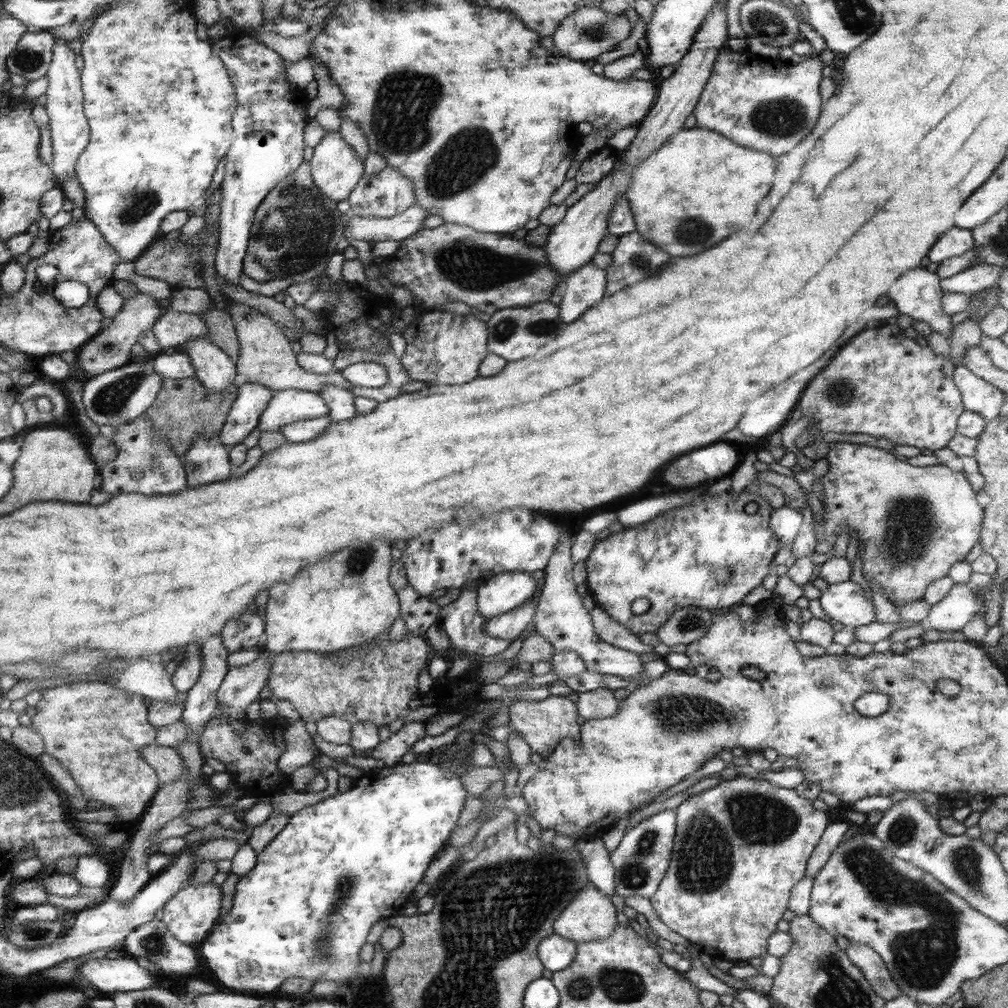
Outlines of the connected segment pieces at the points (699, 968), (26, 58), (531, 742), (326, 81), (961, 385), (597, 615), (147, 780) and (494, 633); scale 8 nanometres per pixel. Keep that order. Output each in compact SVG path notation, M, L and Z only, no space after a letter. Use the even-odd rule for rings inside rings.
M693 945L686 947L685 956L689 958L692 966L686 972L682 972L682 977L686 978L695 990L715 992L718 996L729 994L734 998L735 989L725 985L725 983L708 973L707 969L700 963L697 957L698 953L699 951Z
M51 30L25 33L16 49L8 56L8 69L28 81L45 76L54 57L57 40Z
M551 696L541 701L525 701L524 699L511 704L507 708L509 717L508 727L515 730L523 736L523 740L527 743L530 750L538 752L544 762L552 750L556 748L559 742L569 737L573 739L574 744L579 744L579 724L577 720L577 708L573 702L569 702L567 697Z
M310 52L308 53L307 60L313 64L314 87L312 89L313 94L306 105L306 114L310 118L314 118L315 114L324 108L332 108L337 111L338 108L341 108L344 99L343 93L335 82L331 80L327 69L312 60Z
M962 364L957 365L953 378L957 390L960 391L964 410L978 414L985 422L998 416L1003 392L971 374Z
M594 605L589 613L591 624L593 624L593 632L595 632L595 636L597 636L599 642L609 644L609 646L615 646L615 648L631 652L637 656L645 653L655 654L653 647L643 644L623 624L611 620L601 606Z
M73 680L43 692L43 700L36 707L37 713L32 717L31 724L45 739L45 754L61 760L61 766L81 786L87 801L102 802L103 808L115 811L118 818L116 826L122 827L132 820L138 820L161 785L156 772L141 758L141 752L138 752L142 746L155 742L156 738L156 729L147 719L148 708L143 704L143 696L127 694L98 680Z
M524 602L520 608L487 619L484 623L485 635L491 639L507 641L508 643L514 641L525 630L525 626L531 622L536 611L535 607L535 602Z

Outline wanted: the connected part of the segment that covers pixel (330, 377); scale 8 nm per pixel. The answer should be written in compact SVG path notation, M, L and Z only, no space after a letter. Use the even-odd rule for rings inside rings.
M231 302L227 307L227 313L235 323L236 337L240 343L240 353L235 360L237 375L234 384L237 386L243 383L259 383L272 391L297 389L315 391L320 394L320 390L325 385L335 385L350 392L351 384L340 371L334 369L327 374L313 374L305 371L296 362L296 355L291 351L289 339L276 323L260 311L247 305Z

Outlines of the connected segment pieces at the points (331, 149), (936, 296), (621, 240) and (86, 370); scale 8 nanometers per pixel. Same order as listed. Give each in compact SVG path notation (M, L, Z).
M325 131L321 141L313 146L313 156L308 162L315 187L335 203L346 200L364 176L363 161L341 136L340 131Z
M913 268L905 278L897 278L887 297L899 313L926 322L933 332L949 340L952 335L951 316L943 312L939 280L934 272Z
M637 231L618 237L611 256L613 263L605 268L604 296L645 280L669 258L667 251L645 241Z
M137 292L135 297L126 300L123 310L112 319L112 324L102 331L85 347L77 352L79 375L86 380L107 373L110 370L120 369L131 362L131 350L141 333L151 329L156 320L164 312L158 307L158 301L145 294Z

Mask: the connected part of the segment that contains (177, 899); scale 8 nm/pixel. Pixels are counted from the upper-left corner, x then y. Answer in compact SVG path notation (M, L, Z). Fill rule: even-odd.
M212 881L207 884L187 884L176 896L165 903L159 912L161 913L159 919L177 942L197 946L215 926L219 918L219 910L221 910L219 886L216 887Z

